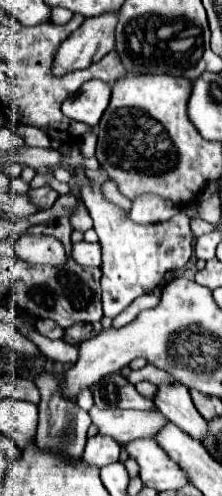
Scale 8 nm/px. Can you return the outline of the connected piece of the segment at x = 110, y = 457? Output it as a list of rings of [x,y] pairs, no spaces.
[[[93,436],[87,440],[85,452],[83,452],[83,462],[87,466],[95,466],[95,468],[103,468],[107,464],[113,464],[119,460],[119,452],[121,446],[109,438],[109,436]]]

